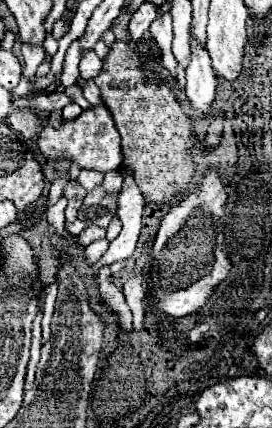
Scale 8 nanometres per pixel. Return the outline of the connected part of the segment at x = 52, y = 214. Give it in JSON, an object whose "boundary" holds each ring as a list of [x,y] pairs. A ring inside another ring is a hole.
{"boundary":[[[61,196],[57,204],[53,204],[53,206],[49,206],[49,208],[45,210],[45,218],[47,218],[47,222],[53,226],[53,232],[55,232],[59,238],[65,236],[71,244],[75,244],[73,236],[65,230],[65,206],[67,206],[67,198]]]}

